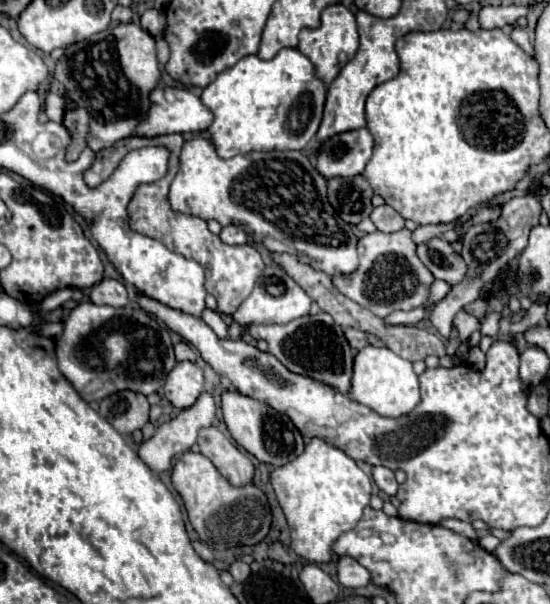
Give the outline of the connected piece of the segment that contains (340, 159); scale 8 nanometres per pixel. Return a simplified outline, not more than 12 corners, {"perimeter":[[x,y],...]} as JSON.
{"perimeter":[[368,128],[324,142],[316,170],[324,178],[362,174],[372,156]]}

